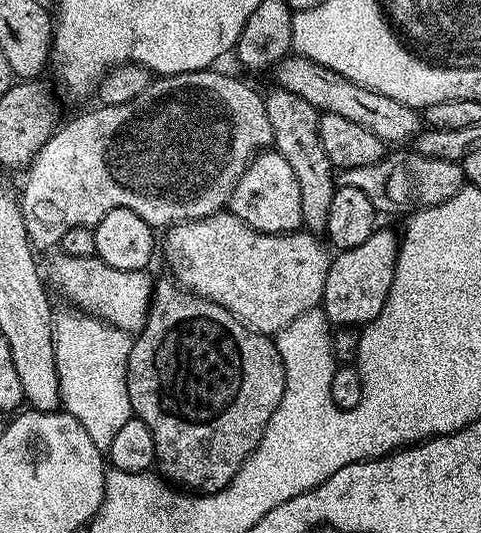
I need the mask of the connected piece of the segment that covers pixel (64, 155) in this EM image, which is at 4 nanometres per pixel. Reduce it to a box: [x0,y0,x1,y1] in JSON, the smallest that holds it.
[19,68,273,246]

